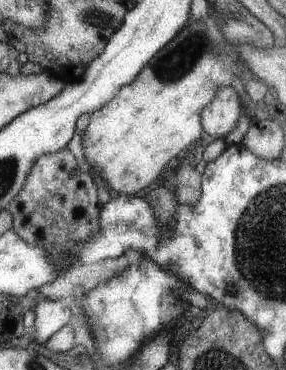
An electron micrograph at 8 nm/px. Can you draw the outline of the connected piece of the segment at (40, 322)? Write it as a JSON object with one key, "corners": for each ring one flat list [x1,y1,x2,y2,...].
{"corners":[[49,299,39,305,33,305,35,313,34,333,37,343,46,344,48,338,57,332,71,320,71,309,65,307,60,301,50,301]]}

